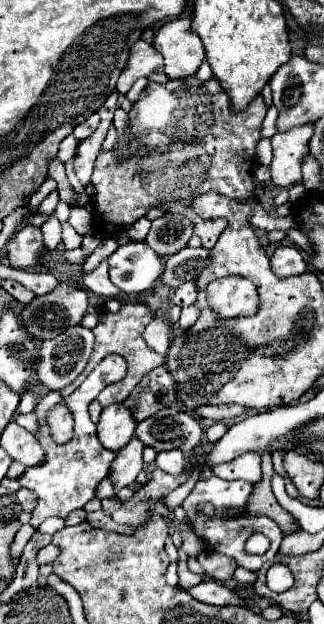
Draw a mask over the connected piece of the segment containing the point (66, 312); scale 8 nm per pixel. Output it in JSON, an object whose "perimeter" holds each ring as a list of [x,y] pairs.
{"perimeter":[[[61,282],[53,292],[43,294],[43,296],[37,296],[21,312],[21,322],[23,322],[23,326],[27,328],[27,332],[33,338],[41,338],[41,340],[55,338],[63,330],[67,330],[71,326],[77,326],[83,320],[83,316],[87,314],[87,304],[89,304],[89,298],[87,298],[87,292],[83,288],[79,288],[79,286],[71,284],[71,282]]]}

